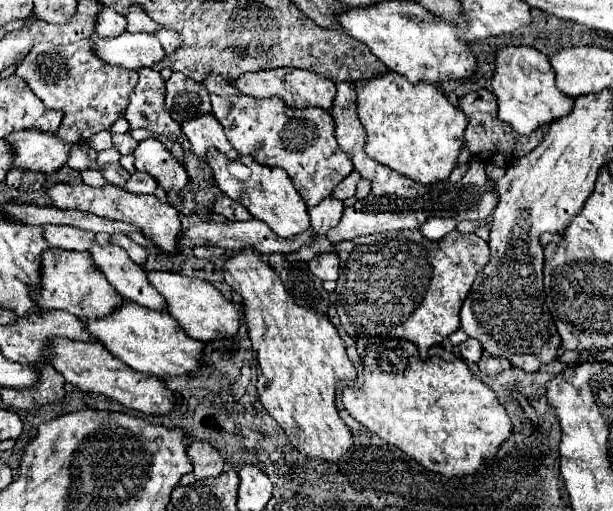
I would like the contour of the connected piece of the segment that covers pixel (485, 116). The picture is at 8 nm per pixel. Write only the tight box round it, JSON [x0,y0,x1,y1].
[458,88,544,168]

